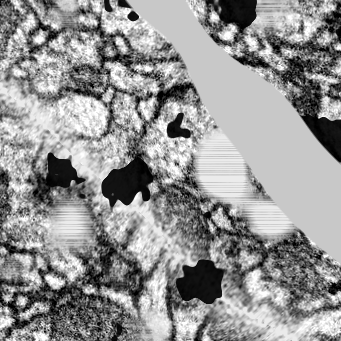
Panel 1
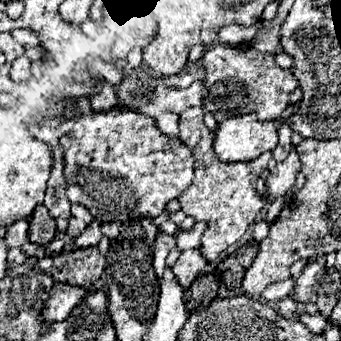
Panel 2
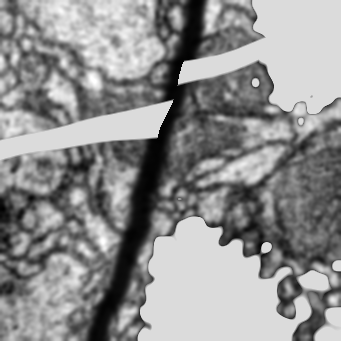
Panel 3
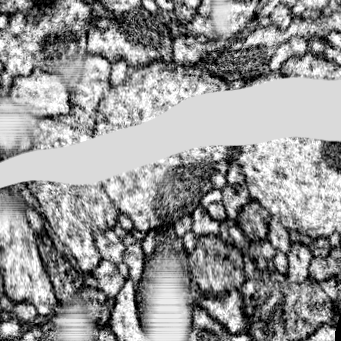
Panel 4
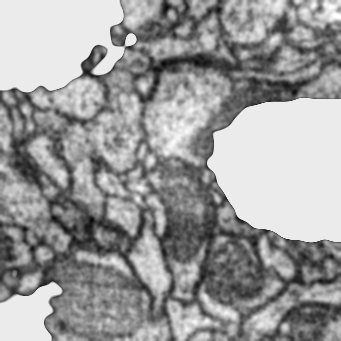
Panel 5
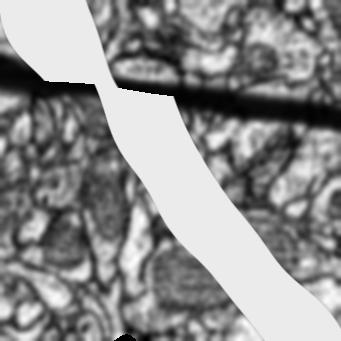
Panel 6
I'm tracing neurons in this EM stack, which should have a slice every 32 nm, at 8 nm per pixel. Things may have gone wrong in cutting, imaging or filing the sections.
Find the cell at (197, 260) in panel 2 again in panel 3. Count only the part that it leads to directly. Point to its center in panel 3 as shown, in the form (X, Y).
(211, 209)

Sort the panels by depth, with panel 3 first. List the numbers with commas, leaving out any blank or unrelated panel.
3, 5, 1, 6, 2, 4

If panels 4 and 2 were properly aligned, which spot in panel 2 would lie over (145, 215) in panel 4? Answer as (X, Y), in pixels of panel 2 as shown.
(150, 206)

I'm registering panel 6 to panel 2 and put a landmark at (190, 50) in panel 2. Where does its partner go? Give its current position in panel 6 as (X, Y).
(229, 10)

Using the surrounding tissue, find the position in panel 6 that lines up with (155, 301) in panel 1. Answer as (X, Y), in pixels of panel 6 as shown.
(138, 233)

